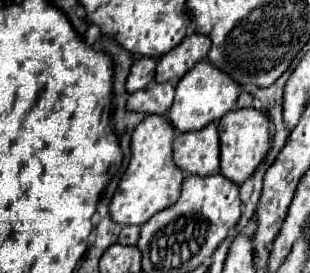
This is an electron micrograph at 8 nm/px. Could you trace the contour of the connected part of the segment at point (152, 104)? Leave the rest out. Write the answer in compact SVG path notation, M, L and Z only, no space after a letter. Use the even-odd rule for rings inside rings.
M150 82L146 88L130 94L130 98L126 102L126 110L164 116L170 110L172 100L174 100L174 86L172 84Z

